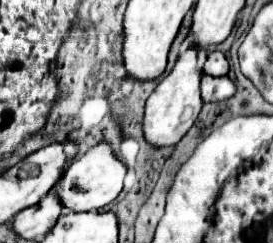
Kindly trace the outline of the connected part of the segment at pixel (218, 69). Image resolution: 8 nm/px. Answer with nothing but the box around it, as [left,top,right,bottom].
[203,51,229,77]

